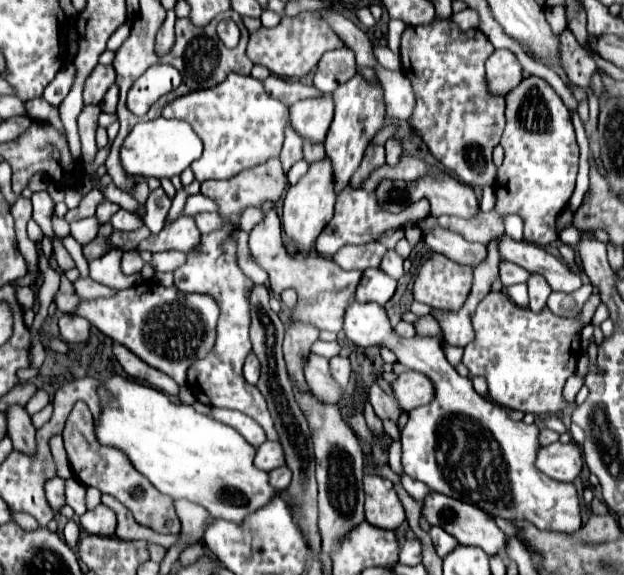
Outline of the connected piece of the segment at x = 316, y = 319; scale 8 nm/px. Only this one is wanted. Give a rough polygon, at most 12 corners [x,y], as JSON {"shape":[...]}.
{"shape":[[275,209],[249,247],[271,287],[293,287],[289,325],[341,331],[361,271],[289,257]]}

